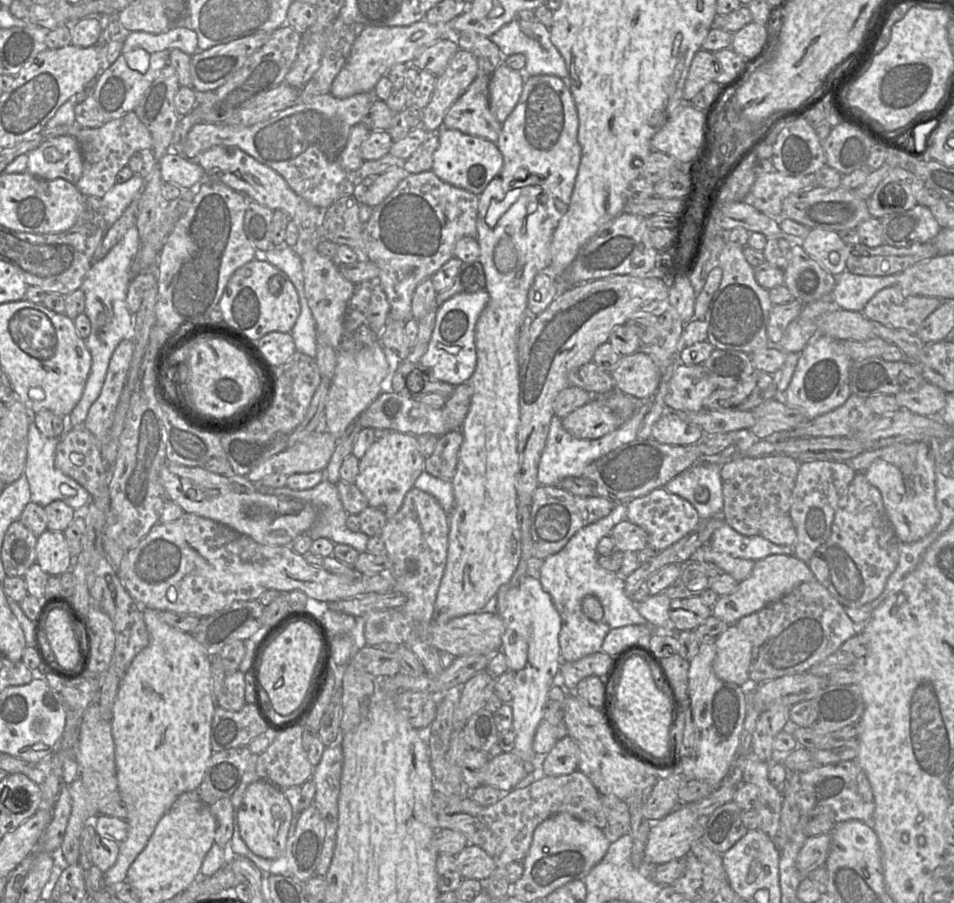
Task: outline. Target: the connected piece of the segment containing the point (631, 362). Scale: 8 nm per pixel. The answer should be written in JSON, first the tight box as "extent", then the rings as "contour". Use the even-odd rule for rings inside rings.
{"extent":[610,350,661,401],"contour":[[[643,350],[620,356],[610,373],[615,388],[642,401],[651,401],[656,393],[661,372],[652,358]]]}

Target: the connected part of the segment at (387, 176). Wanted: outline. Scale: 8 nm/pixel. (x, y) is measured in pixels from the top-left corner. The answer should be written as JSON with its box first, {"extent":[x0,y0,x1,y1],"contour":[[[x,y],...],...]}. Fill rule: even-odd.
{"extent":[352,165,410,208],"contour":[[[398,165],[379,175],[369,188],[364,188],[363,184],[360,184],[355,188],[352,195],[360,204],[366,204],[375,208],[408,175],[410,174],[404,169],[403,165]]]}

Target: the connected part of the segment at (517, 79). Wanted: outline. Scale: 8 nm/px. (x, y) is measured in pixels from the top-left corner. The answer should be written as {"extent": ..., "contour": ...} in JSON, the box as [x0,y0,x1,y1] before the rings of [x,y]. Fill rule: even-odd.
{"extent":[489,63,525,123],"contour":[[[501,63],[489,82],[489,106],[495,118],[504,123],[521,96],[525,74]]]}

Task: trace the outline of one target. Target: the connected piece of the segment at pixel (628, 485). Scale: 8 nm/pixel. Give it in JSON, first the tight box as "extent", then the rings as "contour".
{"extent":[583,438,704,503],"contour":[[[652,438],[636,439],[622,445],[590,463],[583,472],[589,480],[597,496],[616,503],[628,503],[630,500],[645,496],[657,488],[665,488],[666,484],[684,470],[697,463],[704,456],[704,441],[687,446],[662,444]]]}

